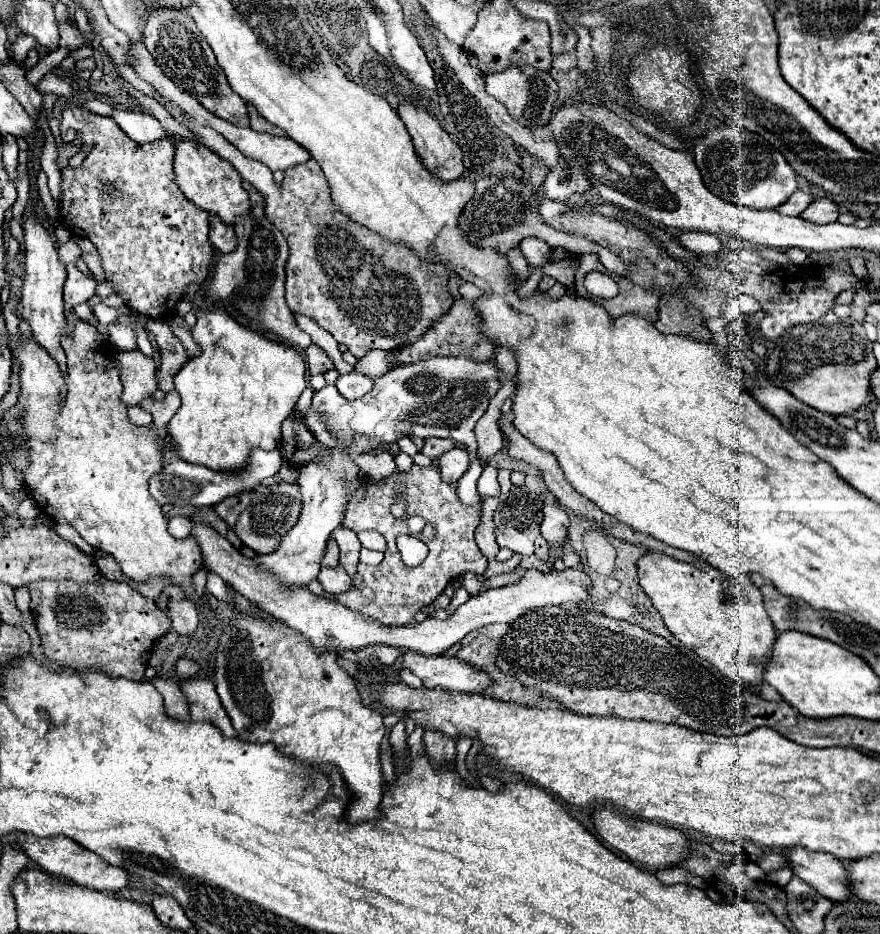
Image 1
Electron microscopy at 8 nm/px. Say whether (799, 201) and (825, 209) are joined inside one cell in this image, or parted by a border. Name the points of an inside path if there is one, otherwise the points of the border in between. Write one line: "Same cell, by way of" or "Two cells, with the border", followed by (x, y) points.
Two cells, with the border (800, 217), (800, 214), (815, 199)

